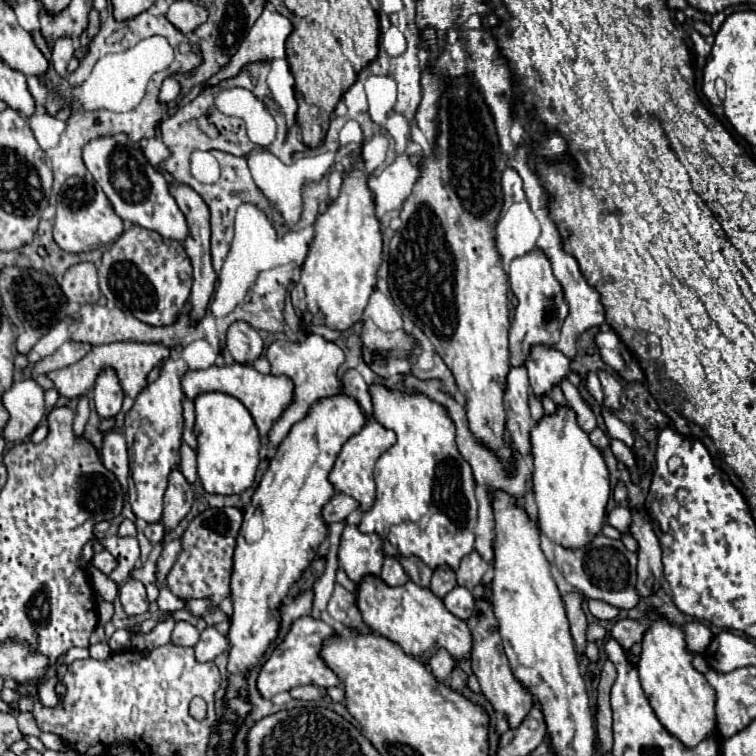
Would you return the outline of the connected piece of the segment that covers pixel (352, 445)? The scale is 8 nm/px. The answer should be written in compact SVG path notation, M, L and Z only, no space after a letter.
M367 421L365 427L363 427L357 435L349 437L349 441L343 445L343 449L341 449L337 461L335 461L335 467L333 467L331 473L329 473L331 485L333 485L339 493L353 497L353 499L359 503L359 511L371 509L371 505L373 505L373 501L375 501L373 465L375 465L377 457L379 457L385 449L389 449L389 445L393 445L393 441L395 441L395 433L393 433L393 431L381 427L381 425L375 423L375 421Z

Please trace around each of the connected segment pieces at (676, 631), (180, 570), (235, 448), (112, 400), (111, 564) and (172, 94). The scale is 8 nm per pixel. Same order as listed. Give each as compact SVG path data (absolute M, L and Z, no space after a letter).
M651 609L647 611L647 621L649 625L641 641L643 651L637 661L641 687L647 699L651 701L651 707L655 709L655 715L661 721L661 725L683 745L693 747L711 733L719 733L717 719L713 713L713 689L709 689L705 675L693 667L695 653L687 649L683 629L675 623L669 623L663 615L657 615Z
M221 507L221 509L205 509L189 523L189 527L181 537L183 551L167 575L169 589L179 599L189 601L197 597L211 597L213 607L217 607L221 599L229 597L233 549L237 533L241 529L241 521L243 521L241 511L237 507Z
M201 393L195 397L195 427L197 437L197 475L207 493L233 495L251 487L259 465L261 439L247 407L227 393Z
M105 367L95 383L93 389L93 401L97 407L99 417L115 417L123 403L123 389L119 385L117 373L111 367Z
M103 549L101 553L95 553L95 557L93 557L93 565L97 567L97 569L101 569L103 573L111 573L115 567L117 567L117 559L107 551L107 549Z
M167 77L167 79L163 81L161 91L159 91L159 103L165 105L165 103L173 101L177 95L179 95L179 83L175 81L175 77Z

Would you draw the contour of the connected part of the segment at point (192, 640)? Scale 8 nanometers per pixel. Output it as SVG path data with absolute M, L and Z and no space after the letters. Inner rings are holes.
M177 621L175 629L173 629L173 635L171 635L171 641L173 641L175 645L193 647L193 645L199 641L199 631L197 631L197 627L191 625L191 623Z

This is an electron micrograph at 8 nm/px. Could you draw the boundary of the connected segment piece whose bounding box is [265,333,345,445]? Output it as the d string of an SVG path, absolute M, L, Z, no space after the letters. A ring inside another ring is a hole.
M309 333L309 335L305 335L303 341L297 341L297 343L295 341L273 341L269 345L265 357L271 365L271 375L287 375L295 383L293 403L285 409L283 417L273 425L273 429L269 433L269 441L273 445L279 445L283 441L283 437L289 433L289 429L309 413L309 407L313 403L317 403L319 399L325 399L325 397L333 397L341 391L341 383L337 379L337 369L345 361L345 353L337 343L327 341L321 335Z

